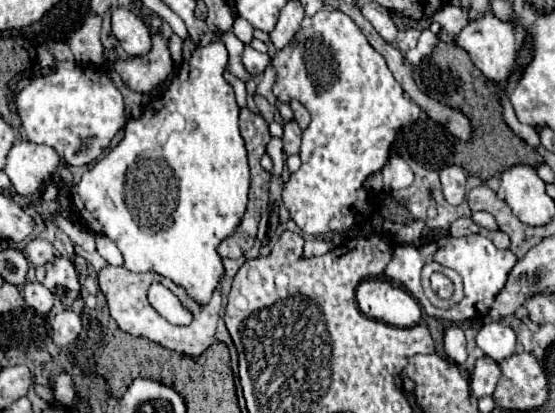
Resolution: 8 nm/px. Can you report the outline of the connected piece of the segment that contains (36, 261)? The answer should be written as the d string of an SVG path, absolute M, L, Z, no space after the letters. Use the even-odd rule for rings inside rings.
M39 237L37 239L31 239L25 245L23 253L25 253L25 257L29 259L29 263L33 267L41 267L41 265L45 265L47 261L51 261L55 257L53 245L49 241L45 241L45 239L39 239Z

